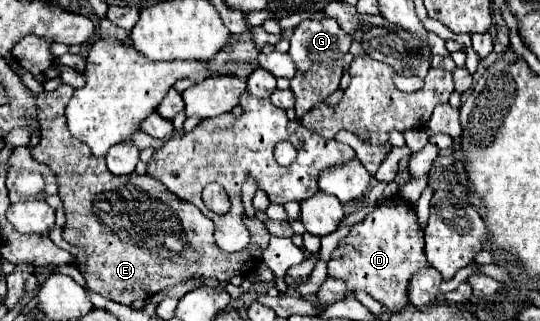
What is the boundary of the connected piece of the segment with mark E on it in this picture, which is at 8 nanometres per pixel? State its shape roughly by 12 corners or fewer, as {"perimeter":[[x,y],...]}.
{"perimeter":[[72,86],[38,94],[38,162],[58,176],[62,238],[84,278],[132,304],[194,278],[246,276],[196,206],[110,174],[66,126]]}

